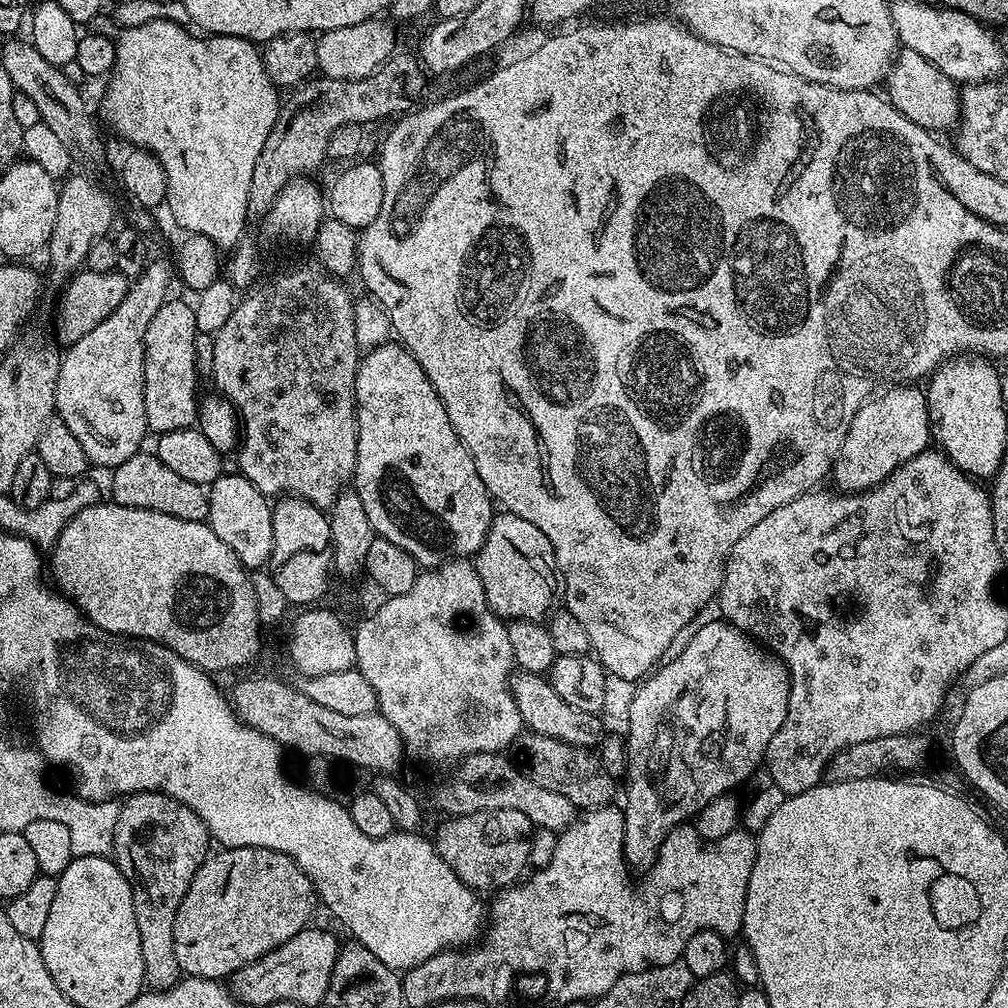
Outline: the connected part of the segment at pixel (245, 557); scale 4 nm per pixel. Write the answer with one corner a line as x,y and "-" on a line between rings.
221,474
208,489
208,519
214,534
230,546
248,570
260,570
271,561
274,546
274,526
272,525
272,504
255,486
239,474

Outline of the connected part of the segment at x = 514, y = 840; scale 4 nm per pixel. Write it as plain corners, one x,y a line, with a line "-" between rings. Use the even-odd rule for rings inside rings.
482,810
465,816
453,816
443,822
445,824
434,835
436,849
446,866
458,874
467,888
480,894
492,894
517,883
525,875
524,867
532,852
534,833
534,825
526,814
519,810

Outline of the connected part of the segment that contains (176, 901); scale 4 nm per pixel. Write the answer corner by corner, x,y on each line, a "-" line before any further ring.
134,792
120,804
118,822
114,826
112,856
122,870
134,898
134,919
138,922
138,938
142,942
144,983
149,989
172,988
182,979
178,958
174,954
174,918
178,918
178,906
190,890
190,882
197,870
210,855
210,837
207,826
182,802
161,792

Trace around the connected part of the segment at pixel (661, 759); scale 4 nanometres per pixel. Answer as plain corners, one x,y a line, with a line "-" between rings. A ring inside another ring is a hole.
715,618
709,624
704,624
688,641
684,644
684,649
673,655
667,662
661,663
637,687
634,694
634,702
630,702
630,714
626,721
626,747
628,749
628,767
622,773
624,780
624,804
622,811
624,814
624,863
629,869
648,870
654,861
656,854
659,852
662,842
669,836
675,828
681,827
685,822
691,821
696,813
702,811
711,800
723,794
736,790
743,780
748,780
759,769
764,762
764,755
770,746
770,738
778,734
778,726
786,718
788,709
788,699
790,698
790,686
788,681
788,668
781,661
779,656
773,654
763,644
752,639
746,632
741,632
730,623
723,619

